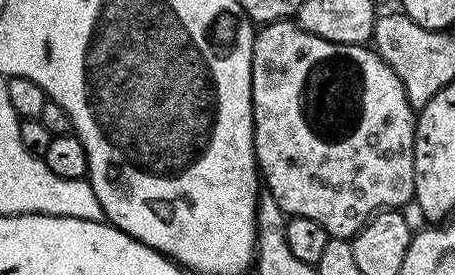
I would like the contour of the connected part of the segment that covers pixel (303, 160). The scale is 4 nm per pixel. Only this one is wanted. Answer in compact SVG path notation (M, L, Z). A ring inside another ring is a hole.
M294 20L261 25L255 31L252 40L252 119L258 173L267 193L272 194L274 200L278 200L278 208L282 208L285 215L314 220L314 224L322 224L322 228L326 228L326 232L331 237L351 240L371 220L373 214L378 214L381 210L400 210L413 201L416 192L414 188L414 140L416 139L414 111L402 88L402 80L398 80L394 68L390 68L390 64L382 61L375 49L364 44L355 46L322 40L322 36L314 36L306 32Z

